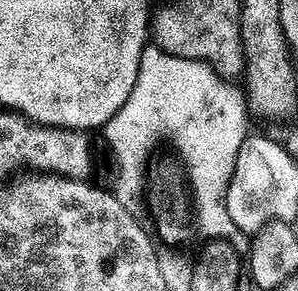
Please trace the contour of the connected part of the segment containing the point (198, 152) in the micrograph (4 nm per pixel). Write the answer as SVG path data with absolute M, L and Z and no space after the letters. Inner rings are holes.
M149 43L146 44L145 49L140 53L140 61L139 61L139 74L136 76L135 87L132 88L131 95L128 96L127 102L124 103L124 107L122 107L118 113L117 119L118 122L127 122L128 125L121 128L119 133L121 136L126 137L128 140L121 140L111 147L111 153L116 157L117 161L117 177L115 179L114 190L117 196L120 198L125 205L129 207L130 212L138 212L138 208L143 208L146 215L151 219L149 225L150 228L154 231L154 234L158 237L158 240L167 247L173 249L181 249L184 245L197 245L201 241L202 243L219 239L221 238L224 241L228 241L228 243L232 246L234 250L238 253L238 256L245 257L248 256L250 247L252 242L250 238L241 232L241 229L235 227L235 223L230 219L229 213L226 211L225 207L225 191L226 187L228 187L231 179L231 175L234 173L235 167L235 159L238 158L239 147L242 146L242 143L245 141L246 136L248 134L247 130L247 115L249 116L249 111L247 108L247 99L244 95L244 92L239 88L235 87L236 84L232 82L224 81L209 65L203 64L201 61L197 60L189 60L183 59L179 56L173 56L169 52L163 51L157 45ZM157 131L161 132L162 135L172 143L173 146L177 147L179 150L175 149L171 153L171 163L165 163L163 157L165 155L164 151L161 149L157 149L155 151L151 150L157 145ZM173 205L183 205L183 208L187 211L187 217L185 221L187 223L183 223L183 227L179 227L179 231L177 231L177 237L175 239L167 239L161 231L161 225L165 225L167 221L169 221L169 213L179 213L180 211L175 211L175 209L179 209L179 207L173 207Z

